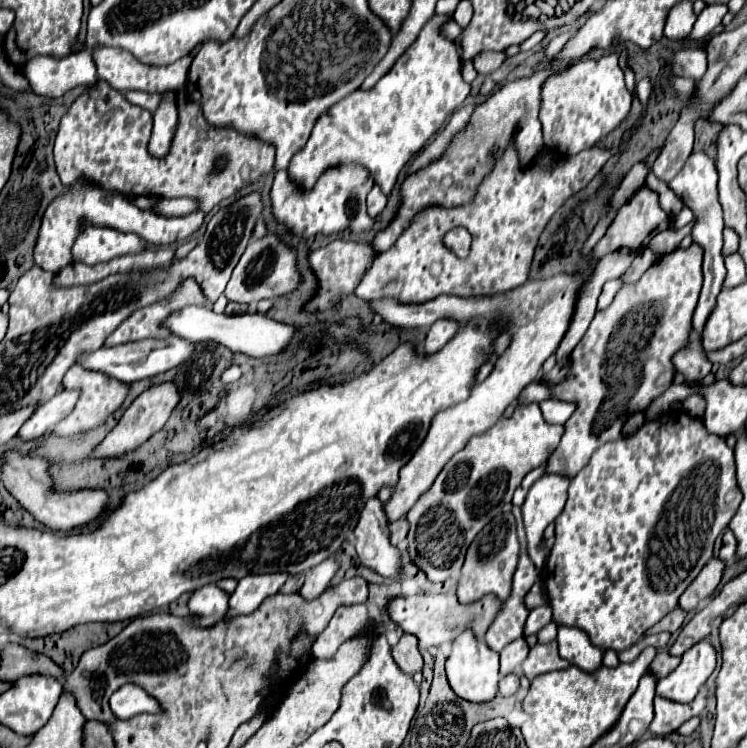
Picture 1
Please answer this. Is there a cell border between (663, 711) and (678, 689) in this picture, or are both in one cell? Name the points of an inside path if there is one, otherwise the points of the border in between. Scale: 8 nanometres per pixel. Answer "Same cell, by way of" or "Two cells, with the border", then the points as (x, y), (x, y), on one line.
Two cells, with the border (657, 695), (661, 695), (669, 700), (669, 702), (682, 704), (693, 701), (700, 692), (700, 689), (704, 687)

